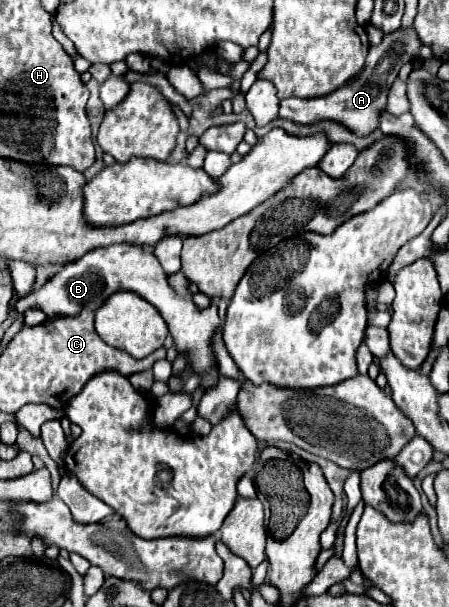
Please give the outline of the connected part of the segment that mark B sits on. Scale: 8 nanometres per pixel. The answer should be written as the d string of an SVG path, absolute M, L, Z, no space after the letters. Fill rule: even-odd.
M112 244L112 246L104 246L104 248L94 248L88 254L84 254L82 258L64 264L64 268L58 274L54 274L46 286L52 286L50 294L46 290L38 290L38 292L32 292L32 294L20 298L18 304L28 304L28 310L42 310L48 318L56 318L56 316L80 314L80 310L96 310L102 306L102 302L110 294L114 294L118 290L130 290L130 292L140 294L144 300L148 300L152 306L156 306L156 310L166 320L178 352L190 354L190 364L194 368L194 372L206 374L200 386L210 388L216 384L218 374L210 374L210 368L216 364L216 360L212 356L210 338L212 338L214 330L220 326L218 308L212 302L210 308L200 312L200 310L196 310L194 302L178 298L174 294L174 290L170 288L168 276L164 274L164 270L162 270L160 262L156 260L156 256L152 254L152 250L146 250L136 244Z

